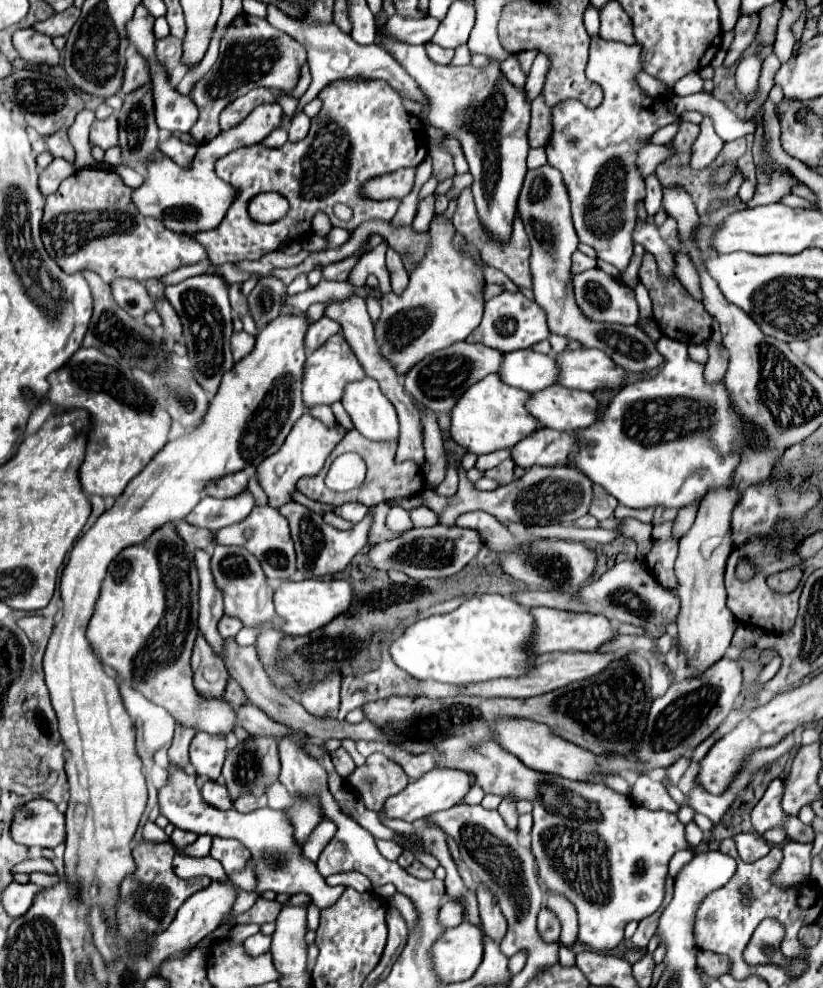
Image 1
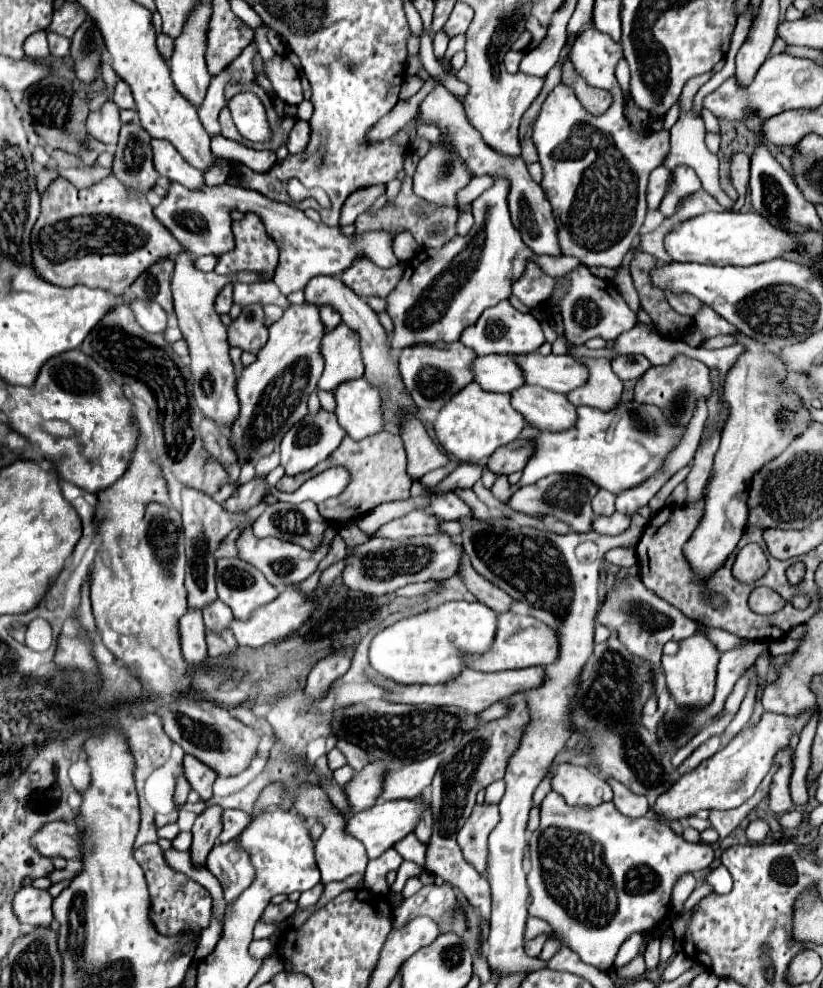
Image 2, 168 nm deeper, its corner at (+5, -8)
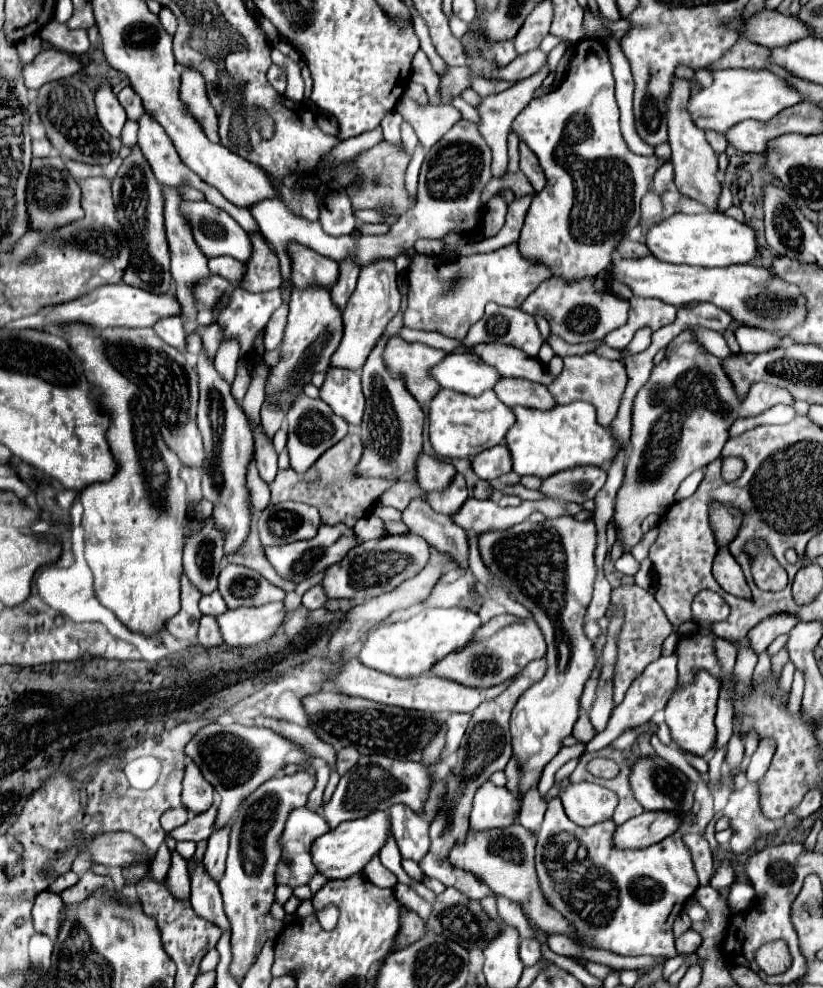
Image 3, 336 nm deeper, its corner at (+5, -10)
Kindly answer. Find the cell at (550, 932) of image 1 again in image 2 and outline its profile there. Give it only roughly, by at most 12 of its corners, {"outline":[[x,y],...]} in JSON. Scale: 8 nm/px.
{"outline":[[547,934],[525,944],[527,956],[539,956],[543,944],[547,942]]}

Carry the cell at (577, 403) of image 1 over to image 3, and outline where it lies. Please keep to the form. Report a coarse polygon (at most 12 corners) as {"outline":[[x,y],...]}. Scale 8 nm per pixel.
{"outline":[[501,378],[493,392],[505,406],[549,410],[547,386]]}

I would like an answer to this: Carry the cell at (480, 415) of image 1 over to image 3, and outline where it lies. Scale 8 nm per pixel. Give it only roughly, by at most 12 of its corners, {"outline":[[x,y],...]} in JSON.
{"outline":[[439,390],[429,442],[441,458],[501,444],[513,412],[493,390]]}

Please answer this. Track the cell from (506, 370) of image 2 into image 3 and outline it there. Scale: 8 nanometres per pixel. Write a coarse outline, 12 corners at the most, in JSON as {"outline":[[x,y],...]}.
{"outline":[[469,352],[447,354],[429,374],[441,388],[469,396],[501,378]]}

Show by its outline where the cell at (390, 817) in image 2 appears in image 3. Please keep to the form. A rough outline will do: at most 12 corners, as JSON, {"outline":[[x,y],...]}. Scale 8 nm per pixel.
{"outline":[[385,812],[319,836],[311,858],[327,880],[347,880],[381,850]]}

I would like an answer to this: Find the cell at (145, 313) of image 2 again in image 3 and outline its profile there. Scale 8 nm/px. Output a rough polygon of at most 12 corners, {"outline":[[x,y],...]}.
{"outline":[[179,316],[153,326],[163,342],[185,352],[187,332]]}

